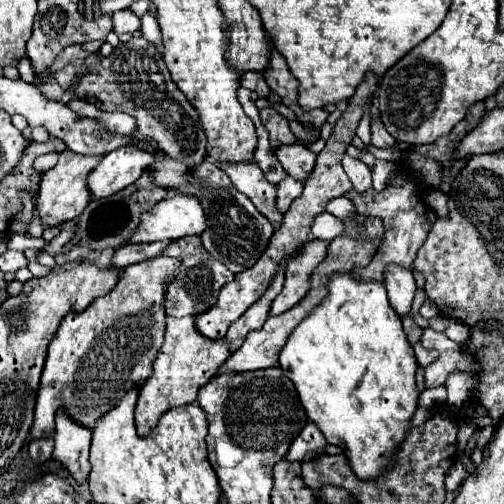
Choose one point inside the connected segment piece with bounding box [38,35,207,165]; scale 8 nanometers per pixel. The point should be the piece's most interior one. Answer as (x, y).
(133, 79)

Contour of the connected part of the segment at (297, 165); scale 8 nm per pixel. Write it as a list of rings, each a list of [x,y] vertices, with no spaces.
[[[283,145],[275,153],[277,153],[279,163],[287,171],[287,175],[291,175],[297,181],[305,181],[309,177],[309,173],[313,171],[313,165],[315,165],[315,157],[317,157],[305,145],[301,145],[301,147]]]

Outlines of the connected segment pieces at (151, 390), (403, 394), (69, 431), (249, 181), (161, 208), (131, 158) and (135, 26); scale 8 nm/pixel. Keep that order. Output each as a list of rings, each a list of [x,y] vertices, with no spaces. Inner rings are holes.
[[[285,257],[285,261],[279,267],[279,273],[275,275],[273,283],[269,285],[269,289],[263,293],[263,297],[253,303],[245,315],[241,315],[227,331],[227,335],[223,339],[211,341],[207,337],[203,337],[197,329],[195,329],[195,317],[181,317],[181,319],[173,319],[167,317],[167,333],[165,333],[165,343],[159,349],[157,361],[153,365],[153,377],[139,389],[139,399],[137,399],[137,407],[135,407],[135,423],[137,423],[137,433],[141,437],[147,437],[151,433],[151,429],[157,425],[159,417],[173,409],[173,407],[181,407],[181,405],[189,405],[197,401],[197,389],[201,389],[201,385],[205,385],[205,381],[209,381],[209,377],[215,377],[219,367],[227,361],[229,355],[233,355],[245,341],[247,333],[251,333],[253,329],[261,329],[261,325],[267,321],[269,317],[269,307],[273,303],[273,299],[281,293],[283,287],[283,271],[285,271],[285,263],[289,261],[289,257]]]
[[[349,273],[331,275],[331,279],[329,279],[329,295],[323,299],[323,303],[309,317],[305,317],[297,325],[297,329],[291,333],[287,345],[283,347],[283,351],[281,351],[281,369],[293,381],[293,385],[295,385],[295,389],[299,393],[301,405],[307,411],[307,417],[321,429],[321,433],[325,435],[327,443],[337,445],[337,447],[343,449],[343,453],[345,453],[353,473],[357,473],[357,477],[361,477],[361,479],[377,479],[377,477],[381,477],[385,467],[387,469],[393,467],[393,461],[395,461],[393,453],[397,453],[397,445],[401,445],[401,441],[405,441],[405,437],[407,437],[407,433],[411,429],[411,417],[413,417],[413,413],[417,409],[417,399],[419,399],[421,391],[415,385],[417,359],[415,359],[413,347],[407,341],[407,335],[403,331],[403,325],[401,325],[401,317],[393,311],[393,307],[387,301],[387,291],[385,291],[383,283],[377,283],[377,281],[355,281],[355,279],[351,279]]]
[[[59,411],[55,427],[53,459],[59,461],[61,467],[69,471],[77,483],[83,483],[89,477],[91,469],[89,445],[91,445],[91,431],[73,423],[63,411]]]
[[[225,163],[221,165],[221,169],[229,173],[229,179],[233,181],[233,185],[253,201],[259,213],[269,217],[273,225],[281,223],[283,213],[275,209],[277,187],[265,179],[257,163]]]
[[[169,195],[159,201],[149,213],[141,215],[137,229],[129,235],[129,243],[175,241],[187,235],[201,235],[205,229],[205,215],[199,199],[187,195]]]
[[[125,145],[107,153],[97,165],[97,169],[89,173],[89,191],[93,193],[91,201],[109,197],[129,187],[141,177],[143,169],[147,169],[153,159],[153,153],[145,153],[135,145]]]
[[[129,7],[113,13],[113,31],[117,35],[121,35],[121,33],[135,33],[139,29],[141,29],[141,19]]]

